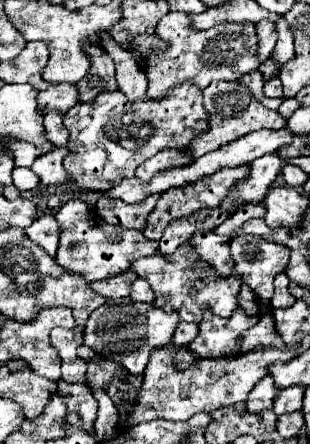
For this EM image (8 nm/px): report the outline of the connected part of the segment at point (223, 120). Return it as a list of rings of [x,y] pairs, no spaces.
[[[213,81],[205,91],[203,91],[203,105],[209,113],[209,129],[195,135],[195,139],[189,143],[187,147],[187,155],[197,159],[213,149],[217,149],[219,145],[225,145],[227,141],[235,141],[239,137],[243,137],[249,131],[259,131],[259,129],[283,129],[287,125],[287,119],[283,119],[277,111],[265,109],[255,97],[251,97],[251,93],[247,91],[247,87],[235,85],[231,81]]]

